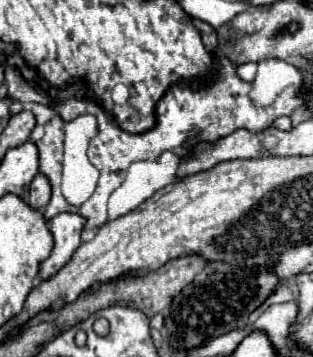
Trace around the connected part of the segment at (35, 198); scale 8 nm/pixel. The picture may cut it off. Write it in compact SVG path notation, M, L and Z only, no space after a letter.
M37 173L37 177L31 183L29 189L29 205L35 209L43 209L51 199L51 183L43 173Z

